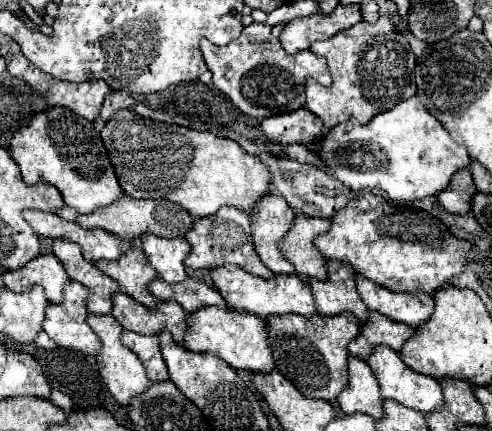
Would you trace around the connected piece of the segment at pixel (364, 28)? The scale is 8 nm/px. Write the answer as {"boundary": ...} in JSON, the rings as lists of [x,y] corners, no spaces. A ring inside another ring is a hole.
{"boundary":[[[380,16],[380,20],[374,24],[362,20],[362,22],[354,24],[352,28],[342,30],[334,38],[328,38],[324,42],[314,42],[310,46],[310,50],[328,60],[328,68],[332,74],[332,86],[328,86],[328,88],[322,86],[320,82],[316,82],[314,78],[306,80],[306,104],[304,104],[304,108],[310,110],[312,114],[316,114],[324,122],[324,128],[332,128],[332,126],[348,120],[350,116],[354,116],[358,122],[364,124],[372,116],[376,116],[384,110],[390,110],[396,104],[400,104],[416,94],[416,84],[414,84],[416,56],[412,54],[412,48],[406,42],[406,38],[396,32],[390,18],[386,18],[386,16]]]}

